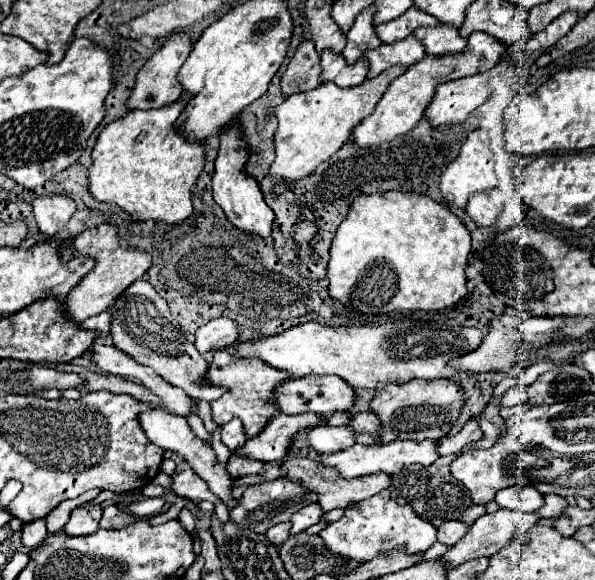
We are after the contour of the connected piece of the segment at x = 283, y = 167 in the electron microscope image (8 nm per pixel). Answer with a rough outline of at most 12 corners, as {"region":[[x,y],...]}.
{"region":[[405,66],[353,88],[321,82],[275,108],[271,174],[309,176]]}

